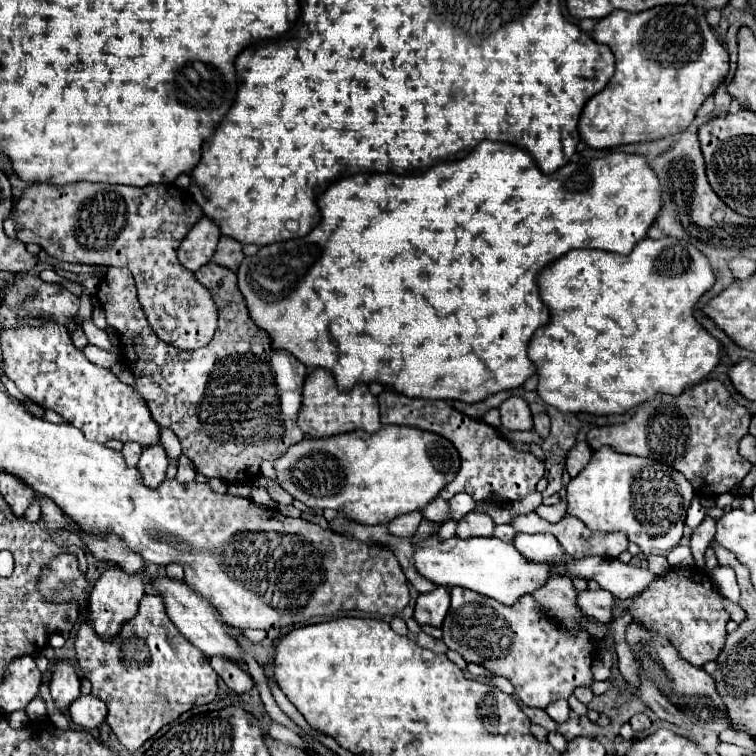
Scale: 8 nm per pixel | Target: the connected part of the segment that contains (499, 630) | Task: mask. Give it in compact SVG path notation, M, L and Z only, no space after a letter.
M453 587L451 607L449 607L449 613L445 615L441 631L443 631L443 643L451 651L457 651L467 663L479 663L491 673L509 679L517 695L529 707L545 709L551 701L567 699L577 687L591 687L593 683L591 663L595 657L595 645L593 645L591 635L577 633L577 637L569 637L569 633L561 633L561 629L557 629L553 621L545 621L545 617L541 617L541 609L537 609L537 601L533 601L531 595L521 597L511 607L505 607L503 603L493 601L485 595L473 593L469 589Z

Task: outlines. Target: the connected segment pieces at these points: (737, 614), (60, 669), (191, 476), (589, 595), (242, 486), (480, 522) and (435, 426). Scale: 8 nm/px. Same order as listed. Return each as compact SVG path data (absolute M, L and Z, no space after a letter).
M726 598L723 600L723 607L729 614L730 618L738 624L746 617L746 613L739 605L735 605L735 603L730 602Z
M63 659L63 661L57 661L53 665L53 673L51 673L51 695L53 695L53 701L57 707L69 707L79 695L79 687L81 687L81 679L75 671L75 667Z
M181 455L181 459L179 459L179 469L177 469L177 481L179 483L189 483L189 481L195 481L195 467L193 467L193 463L185 457L185 455Z
M605 589L579 591L577 593L577 607L581 609L581 613L585 613L589 617L595 617L603 623L607 623L613 617L613 609L611 609L613 607L613 597Z
M231 483L227 487L227 493L231 497L247 497L247 499L251 499L251 485L249 483Z
M473 511L459 521L455 537L491 537L493 529L495 529L495 523L491 517L487 517L485 513Z
M385 389L379 395L381 423L383 425L407 425L423 431L433 431L449 439L461 457L461 467L457 477L441 489L439 497L449 501L457 493L469 493L475 501L487 501L489 497L499 497L501 503L513 503L535 491L537 481L545 475L543 463L533 453L517 453L497 429L487 425L481 419L467 417L445 401L427 401L427 399L409 399L405 395Z

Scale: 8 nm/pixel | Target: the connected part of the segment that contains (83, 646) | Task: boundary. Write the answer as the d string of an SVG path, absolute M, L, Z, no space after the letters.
M145 595L139 603L137 617L125 623L123 631L117 635L117 641L111 643L101 641L95 635L89 617L85 617L75 637L75 651L85 679L89 679L93 685L91 695L101 699L109 709L107 723L111 731L117 735L119 743L131 751L139 749L161 727L175 721L193 705L207 705L217 697L217 673L211 669L209 659L195 645L191 645L171 623L171 619L165 613L163 599L159 595Z

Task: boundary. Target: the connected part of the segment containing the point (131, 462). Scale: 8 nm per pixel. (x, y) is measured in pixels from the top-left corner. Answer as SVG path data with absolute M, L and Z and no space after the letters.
M125 443L123 445L123 459L125 459L125 465L129 465L129 467L137 467L137 461L139 461L139 457L141 457L141 451L143 451L143 447L139 445L139 443Z

